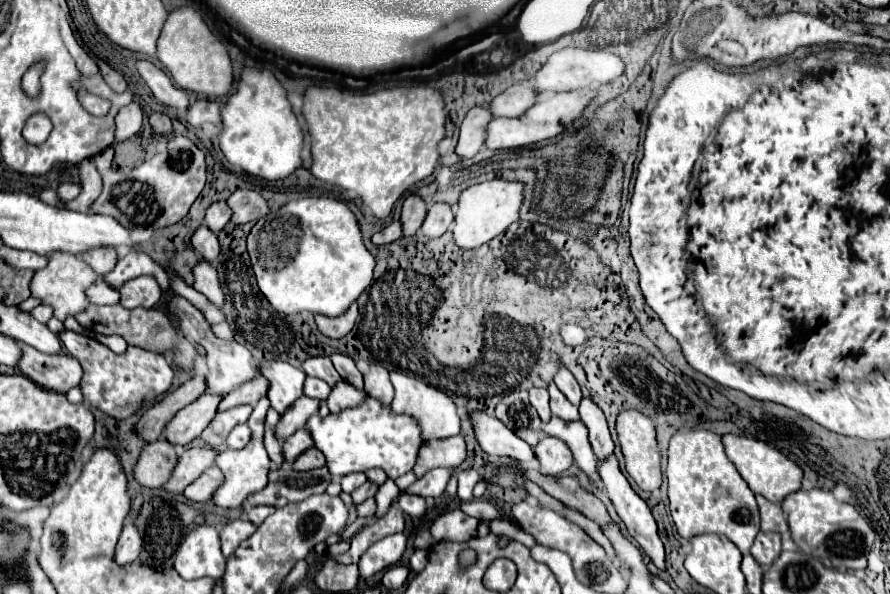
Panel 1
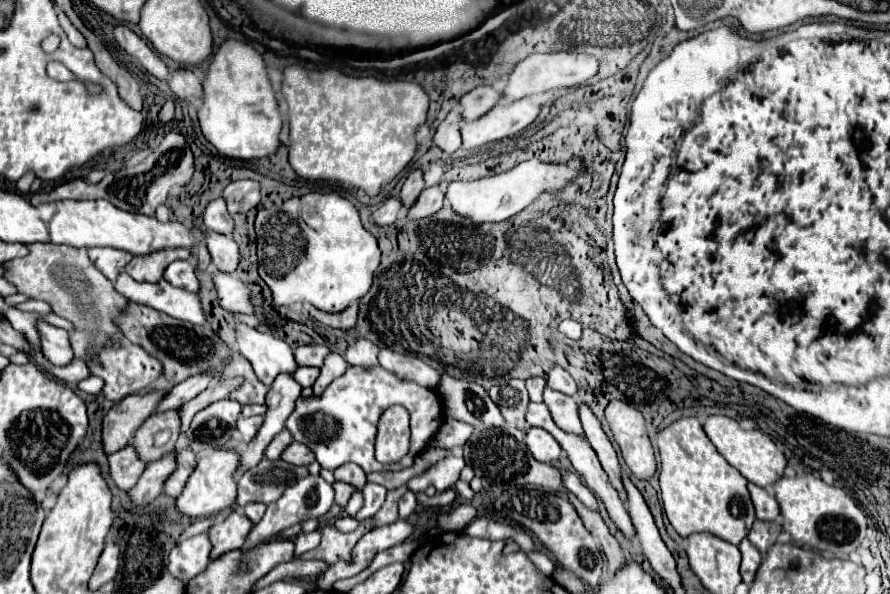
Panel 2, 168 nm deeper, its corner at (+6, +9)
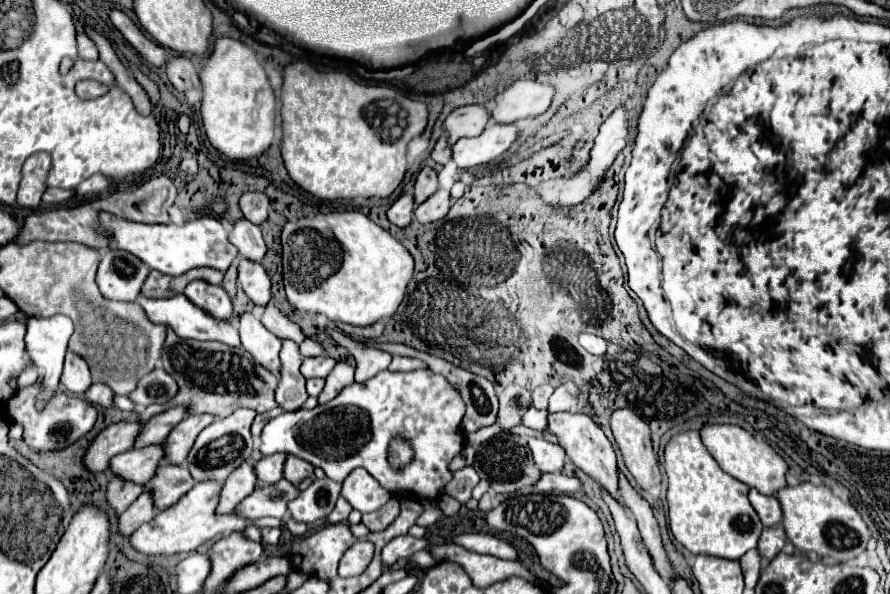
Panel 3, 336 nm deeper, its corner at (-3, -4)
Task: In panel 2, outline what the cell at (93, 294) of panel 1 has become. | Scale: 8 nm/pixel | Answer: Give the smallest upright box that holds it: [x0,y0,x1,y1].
[114,272,208,324]

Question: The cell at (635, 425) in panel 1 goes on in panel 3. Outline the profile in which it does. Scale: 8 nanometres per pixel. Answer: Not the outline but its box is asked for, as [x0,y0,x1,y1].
[611,409,661,489]

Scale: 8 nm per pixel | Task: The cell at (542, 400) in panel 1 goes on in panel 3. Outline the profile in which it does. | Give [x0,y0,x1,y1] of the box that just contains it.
[533,385,553,409]

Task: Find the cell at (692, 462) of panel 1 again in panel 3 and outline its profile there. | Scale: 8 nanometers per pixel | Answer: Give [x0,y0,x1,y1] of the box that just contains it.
[665,431,763,559]

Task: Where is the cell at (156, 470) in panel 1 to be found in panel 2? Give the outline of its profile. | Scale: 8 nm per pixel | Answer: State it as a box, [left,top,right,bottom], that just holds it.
[108,446,146,492]

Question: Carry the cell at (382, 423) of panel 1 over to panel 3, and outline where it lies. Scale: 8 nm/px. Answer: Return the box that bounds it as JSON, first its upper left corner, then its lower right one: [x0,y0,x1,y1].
[259,369,465,499]

